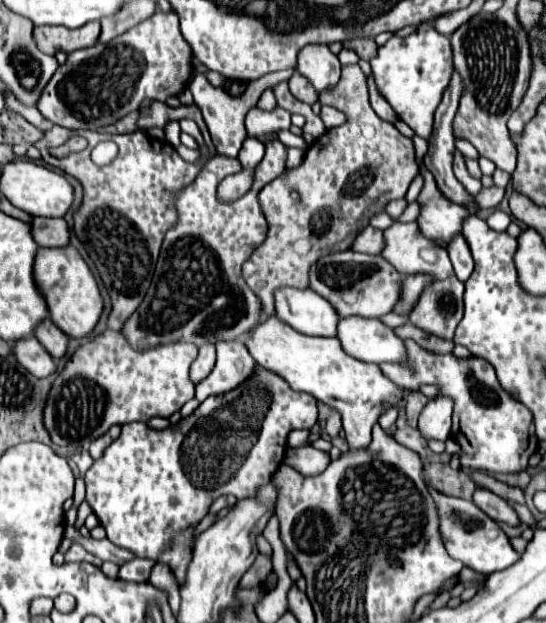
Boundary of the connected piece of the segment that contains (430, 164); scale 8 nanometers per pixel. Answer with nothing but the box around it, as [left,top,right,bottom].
[424,70,476,214]

